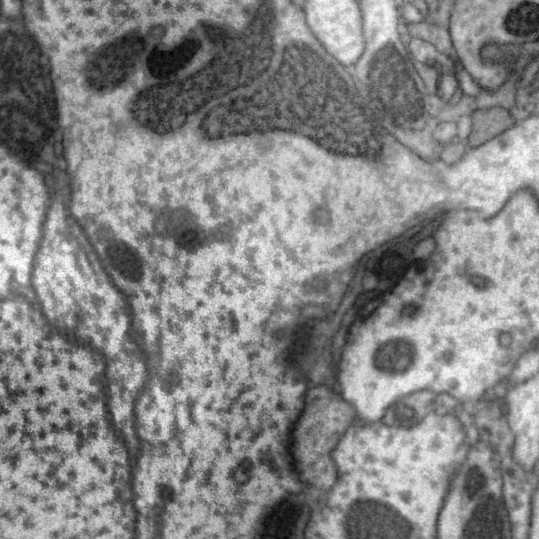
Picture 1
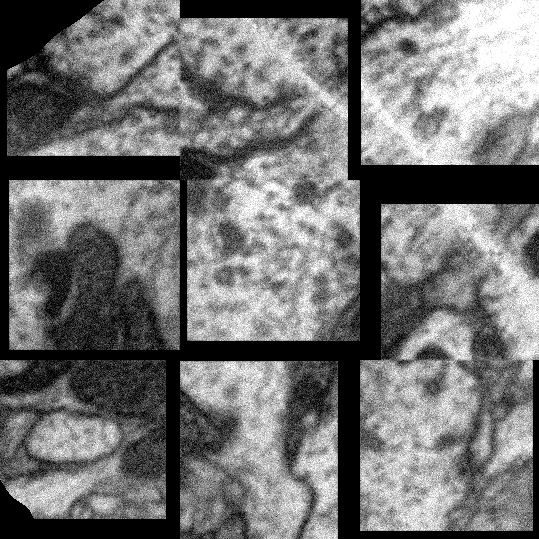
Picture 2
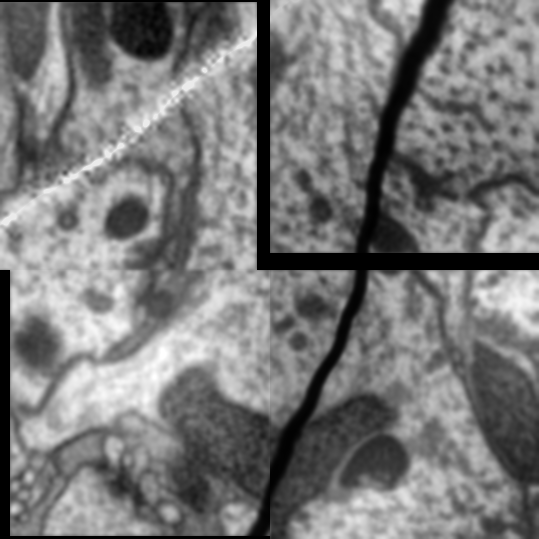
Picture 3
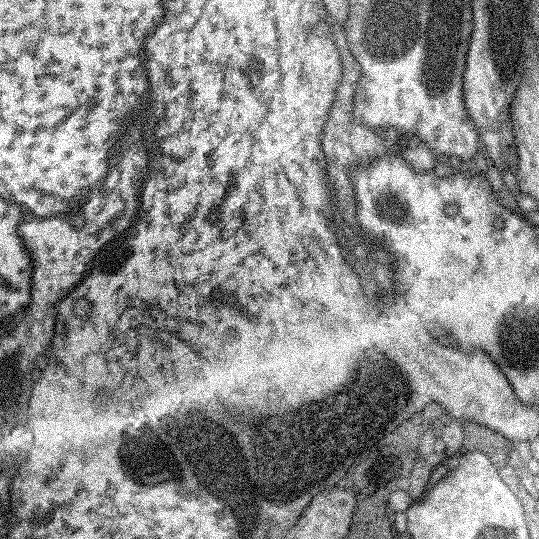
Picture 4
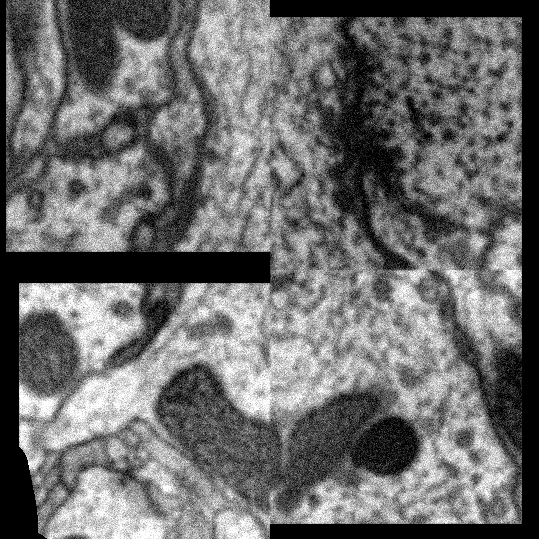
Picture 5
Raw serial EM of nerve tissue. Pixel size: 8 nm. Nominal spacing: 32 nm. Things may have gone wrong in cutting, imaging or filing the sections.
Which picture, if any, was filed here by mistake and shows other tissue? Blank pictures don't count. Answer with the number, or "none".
none

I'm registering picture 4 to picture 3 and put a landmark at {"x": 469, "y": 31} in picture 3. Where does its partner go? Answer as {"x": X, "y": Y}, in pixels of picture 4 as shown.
{"x": 14, "y": 58}

